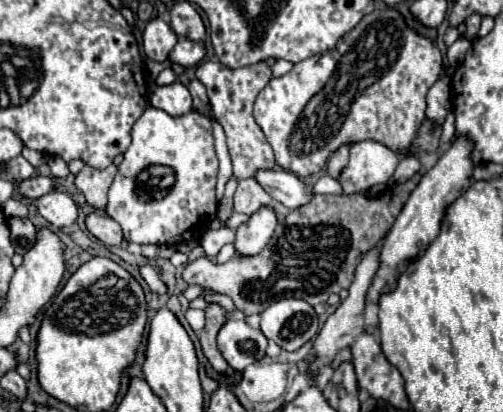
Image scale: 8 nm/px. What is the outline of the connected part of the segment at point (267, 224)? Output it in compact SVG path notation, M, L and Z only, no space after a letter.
M261 207L249 217L247 223L237 227L235 247L241 255L257 255L269 243L277 227L277 213L271 207Z

